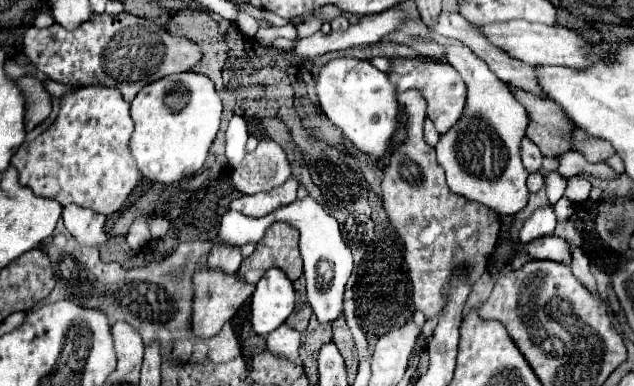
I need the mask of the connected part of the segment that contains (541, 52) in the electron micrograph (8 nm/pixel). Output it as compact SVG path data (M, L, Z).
M506 22L506 24L490 24L482 26L484 36L498 48L506 50L512 58L524 62L524 64L552 64L552 66L570 66L570 68L584 68L584 48L590 44L588 40L580 38L572 30L564 26L546 26L546 24L534 24L534 22Z

